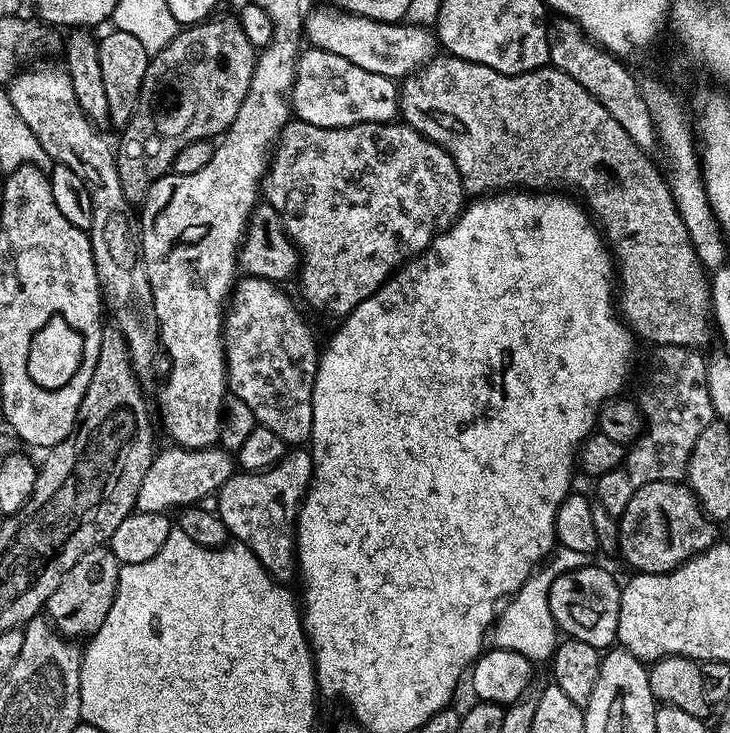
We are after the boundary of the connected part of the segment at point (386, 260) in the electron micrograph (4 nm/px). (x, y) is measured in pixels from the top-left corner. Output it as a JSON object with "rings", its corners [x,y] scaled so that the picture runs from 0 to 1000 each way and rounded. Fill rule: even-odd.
{"rings":[[[396,162],[395,171],[384,179],[384,188],[375,202],[375,211],[370,218],[370,246],[373,240],[373,267],[370,277],[389,302],[389,312],[400,332],[411,344],[414,364],[408,372],[411,398],[416,409],[427,420],[440,420],[459,434],[470,434],[492,417],[504,404],[516,398],[526,383],[533,381],[560,352],[577,345],[592,332],[604,310],[607,295],[619,297],[632,288],[630,271],[636,267],[637,247],[630,244],[630,233],[622,226],[616,210],[605,205],[593,191],[586,191],[573,177],[567,177],[552,166],[536,169],[486,169],[473,175],[442,175],[422,169],[416,164]]]}

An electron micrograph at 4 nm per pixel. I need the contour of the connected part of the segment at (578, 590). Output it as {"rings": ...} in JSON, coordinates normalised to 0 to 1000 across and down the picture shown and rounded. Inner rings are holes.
{"rings":[[[827,775],[768,779],[751,806],[753,838],[759,838],[763,858],[785,873],[808,876],[808,881],[823,887],[837,885],[849,862],[849,804],[851,798],[844,797],[842,789]]]}

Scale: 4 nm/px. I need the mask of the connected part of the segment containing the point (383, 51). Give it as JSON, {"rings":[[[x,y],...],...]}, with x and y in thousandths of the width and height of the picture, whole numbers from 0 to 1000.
{"rings":[[[459,8],[423,15],[415,48],[426,64],[452,68],[452,74],[463,74],[463,79],[474,79],[474,85],[485,85],[485,90],[496,90],[496,95],[507,95],[507,101],[523,101],[540,111],[581,91],[600,71],[600,56],[585,37],[560,30],[518,30]]]}

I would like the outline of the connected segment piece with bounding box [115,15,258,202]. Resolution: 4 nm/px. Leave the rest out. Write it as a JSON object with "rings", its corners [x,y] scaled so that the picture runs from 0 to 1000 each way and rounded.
{"rings":[[[322,20],[300,22],[242,42],[233,63],[227,63],[204,80],[186,135],[186,147],[174,169],[168,171],[164,202],[162,196],[158,203],[162,243],[177,276],[196,274],[211,247],[218,240],[232,239],[244,210],[255,199],[260,199],[267,191],[285,191],[292,188],[290,186],[300,187],[311,180],[326,156],[326,145],[332,145],[342,123],[352,67],[347,65],[342,52],[337,52],[337,41],[332,41]]]}

